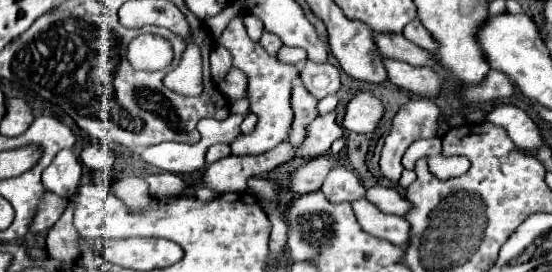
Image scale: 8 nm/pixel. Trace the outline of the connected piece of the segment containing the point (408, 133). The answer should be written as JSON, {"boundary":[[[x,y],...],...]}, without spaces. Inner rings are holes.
{"boundary":[[[412,99],[400,107],[398,115],[392,121],[392,129],[386,137],[380,157],[380,169],[384,177],[394,183],[400,179],[400,173],[404,171],[400,163],[404,151],[418,139],[438,135],[440,115],[440,109],[430,99]]]}

